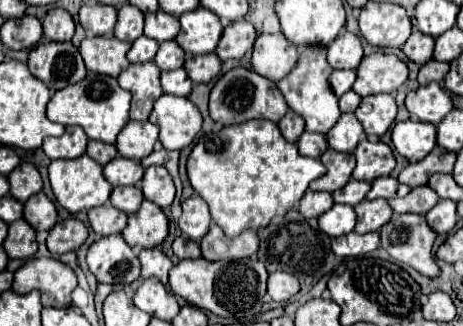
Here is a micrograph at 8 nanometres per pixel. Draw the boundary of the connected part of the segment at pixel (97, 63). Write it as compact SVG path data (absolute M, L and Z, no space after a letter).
M87 37L79 47L89 71L111 77L119 77L119 73L129 67L129 49L131 43L123 43L115 37Z

